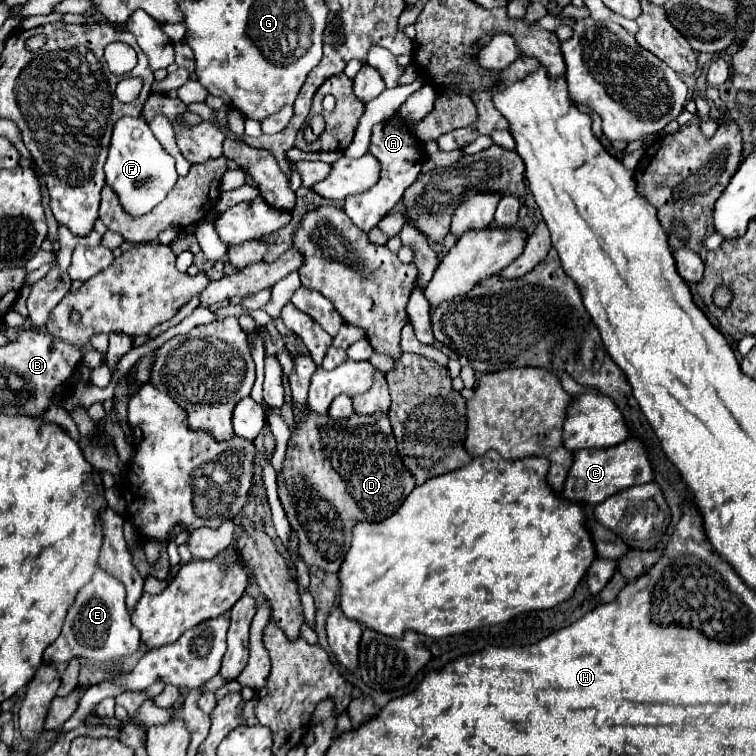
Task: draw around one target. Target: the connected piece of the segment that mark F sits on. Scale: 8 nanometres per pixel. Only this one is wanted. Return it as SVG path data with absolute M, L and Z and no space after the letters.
M121 117L111 135L109 157L105 161L107 185L115 189L121 205L131 215L143 215L151 211L169 193L171 185L177 181L175 159L161 147L161 143L151 133L149 125L141 117Z

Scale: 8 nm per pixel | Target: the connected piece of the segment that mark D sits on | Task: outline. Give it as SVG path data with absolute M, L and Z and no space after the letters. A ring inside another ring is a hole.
M387 411L373 415L353 415L347 419L333 419L329 415L307 413L295 435L289 439L285 469L279 477L279 499L287 513L289 523L299 535L299 553L307 567L319 567L327 573L339 573L345 555L351 547L351 531L361 523L381 523L391 517L405 497L415 489L415 479L403 465L395 437L389 425ZM321 501L327 501L333 513L321 513Z

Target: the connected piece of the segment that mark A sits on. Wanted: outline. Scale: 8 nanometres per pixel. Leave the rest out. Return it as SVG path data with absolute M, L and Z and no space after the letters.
M427 83L421 89L417 89L413 95L409 95L409 99L395 111L395 115L373 127L369 153L375 155L381 163L381 179L367 193L351 195L345 199L345 213L365 233L369 233L381 221L381 217L387 215L391 207L403 197L405 189L413 181L417 181L425 163L425 155L419 151L419 139L415 137L415 121L425 119L431 113L435 99L437 99L437 89Z

